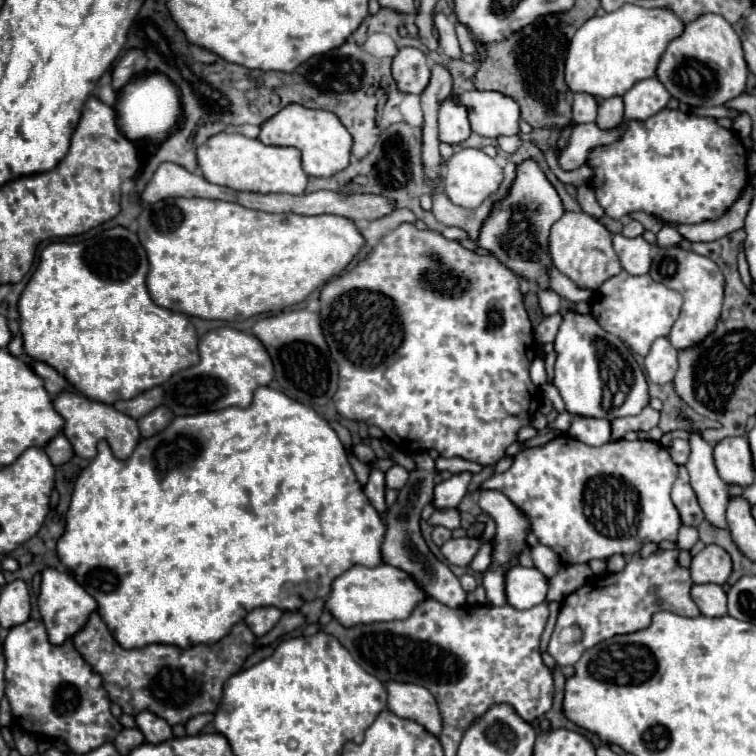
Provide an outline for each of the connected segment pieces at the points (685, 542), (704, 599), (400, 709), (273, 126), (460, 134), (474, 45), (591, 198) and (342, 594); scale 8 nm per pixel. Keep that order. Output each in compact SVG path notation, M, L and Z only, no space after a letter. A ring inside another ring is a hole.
M682 525L678 533L678 548L680 550L690 550L696 542L698 542L698 529Z
M694 584L692 600L704 616L724 616L726 614L726 592L718 584Z
M388 682L388 708L400 718L410 718L424 726L436 738L442 732L442 716L436 698L418 684Z
M288 104L260 126L260 142L272 146L294 146L302 152L302 166L308 176L332 176L348 166L352 136L334 112L312 110L302 104Z
M452 94L442 102L440 116L440 140L448 144L458 144L470 136L470 120L468 120L468 108L458 102L458 96Z
M456 24L456 34L458 34L458 40L460 40L460 46L462 46L462 52L464 54L478 54L482 52L482 46L474 40L470 40L470 34L466 32L466 28L462 28L462 24Z
M582 184L578 186L578 192L576 192L576 198L582 206L582 210L594 218L602 218L604 216L604 208L598 204L596 200L596 194L594 194L594 188L590 184Z
M380 564L376 568L352 566L334 580L330 598L326 602L326 610L330 610L332 616L346 626L372 624L372 622L404 620L424 600L426 600L424 590L408 572L400 568L394 568L390 564Z

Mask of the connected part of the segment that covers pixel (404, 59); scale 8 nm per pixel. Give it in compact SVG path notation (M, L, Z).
M400 48L392 60L392 76L400 92L420 94L430 80L430 64L418 48Z

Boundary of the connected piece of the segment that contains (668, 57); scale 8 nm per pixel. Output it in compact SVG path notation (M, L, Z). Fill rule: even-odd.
M710 12L684 24L682 34L668 44L656 68L656 78L670 96L688 106L720 106L740 96L746 88L746 76L748 66L744 62L740 36L726 18Z

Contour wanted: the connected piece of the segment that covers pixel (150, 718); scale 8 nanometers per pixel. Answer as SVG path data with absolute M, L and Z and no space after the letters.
M142 712L134 720L136 720L138 728L142 730L144 740L148 744L162 744L162 742L166 742L166 740L172 738L172 730L166 724L166 720L158 718L158 716L150 714L150 712Z

